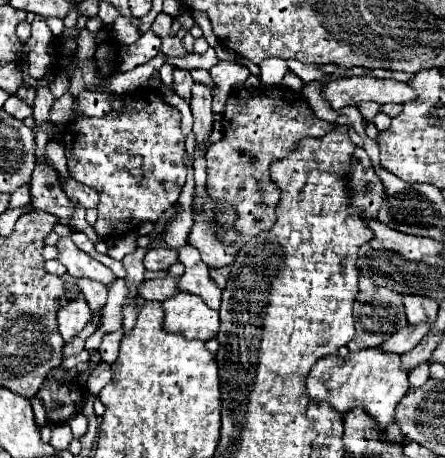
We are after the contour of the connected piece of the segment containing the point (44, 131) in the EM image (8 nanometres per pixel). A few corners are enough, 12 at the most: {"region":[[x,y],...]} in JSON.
{"region":[[52,124],[34,126],[36,168],[30,184],[32,208],[70,226],[74,204],[46,162]]}

